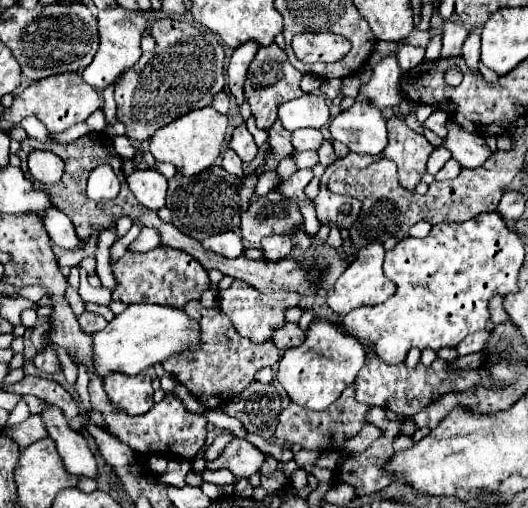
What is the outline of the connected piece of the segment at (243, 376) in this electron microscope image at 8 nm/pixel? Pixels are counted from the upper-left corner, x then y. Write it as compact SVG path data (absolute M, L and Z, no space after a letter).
M195 300L185 306L185 312L201 324L203 346L195 352L187 352L165 360L163 368L169 374L173 374L173 378L179 384L183 384L197 400L201 400L205 408L209 410L221 408L223 404L231 402L231 398L241 394L255 380L257 370L265 366L273 366L279 360L279 350L275 348L273 340L255 344L249 338L239 336L227 314L223 314L221 310L203 308L201 302Z

